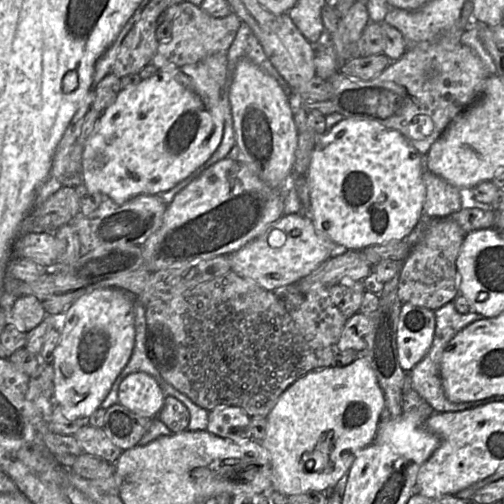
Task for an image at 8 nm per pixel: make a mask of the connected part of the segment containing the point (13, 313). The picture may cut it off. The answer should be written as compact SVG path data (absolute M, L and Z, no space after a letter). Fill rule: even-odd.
M31 296L18 297L8 315L8 323L14 325L19 331L29 333L36 328L47 316L40 301Z

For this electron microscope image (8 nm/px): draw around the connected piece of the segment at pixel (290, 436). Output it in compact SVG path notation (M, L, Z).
M359 355L359 357L351 362L347 366L337 367L329 366L317 370L313 370L305 374L304 376L297 379L293 384L291 384L279 397L276 405L268 414L267 418L267 428L266 435L264 439L260 442L261 445L266 448L269 453L271 467L272 467L272 490L276 490L281 494L290 496L296 494L303 494L308 491L323 491L330 492L336 490L340 487L340 480L346 477L352 463L355 460L357 453L371 444L379 430L379 420L381 413L384 408L384 395L378 384L377 377L374 370L371 367L368 359Z

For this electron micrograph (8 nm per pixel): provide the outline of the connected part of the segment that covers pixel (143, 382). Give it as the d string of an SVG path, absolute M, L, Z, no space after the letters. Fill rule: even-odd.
M145 372L129 374L118 388L118 403L145 418L158 416L165 397L159 383Z

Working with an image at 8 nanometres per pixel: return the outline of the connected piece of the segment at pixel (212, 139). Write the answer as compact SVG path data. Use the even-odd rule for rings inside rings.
M200 61L177 68L157 70L154 75L141 80L139 84L125 90L120 90L111 105L100 114L94 126L94 133L84 144L82 152L82 183L89 191L101 193L118 204L125 203L137 195L156 196L173 188L208 160L221 142L223 128L222 94L220 95L219 84L211 77L205 63Z

